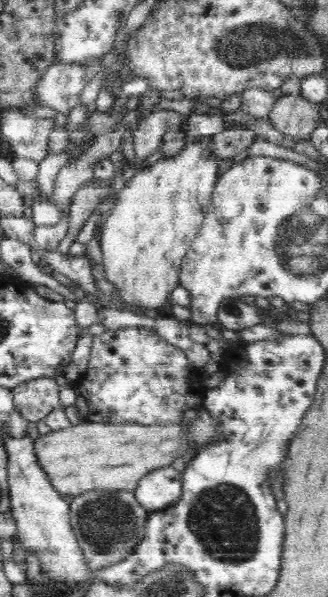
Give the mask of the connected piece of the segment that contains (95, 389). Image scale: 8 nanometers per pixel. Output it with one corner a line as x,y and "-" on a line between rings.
122,327
116,330
108,329
104,334
99,334
92,338
91,353
89,355
88,367
85,375
75,384
76,404
78,416
82,421
110,422
114,425
160,425
165,423
182,423
184,421
184,412
187,410
200,410
203,408
203,398
208,389
203,384
202,375
190,362
186,353
180,348
164,341
158,337
158,333
152,329
144,327

